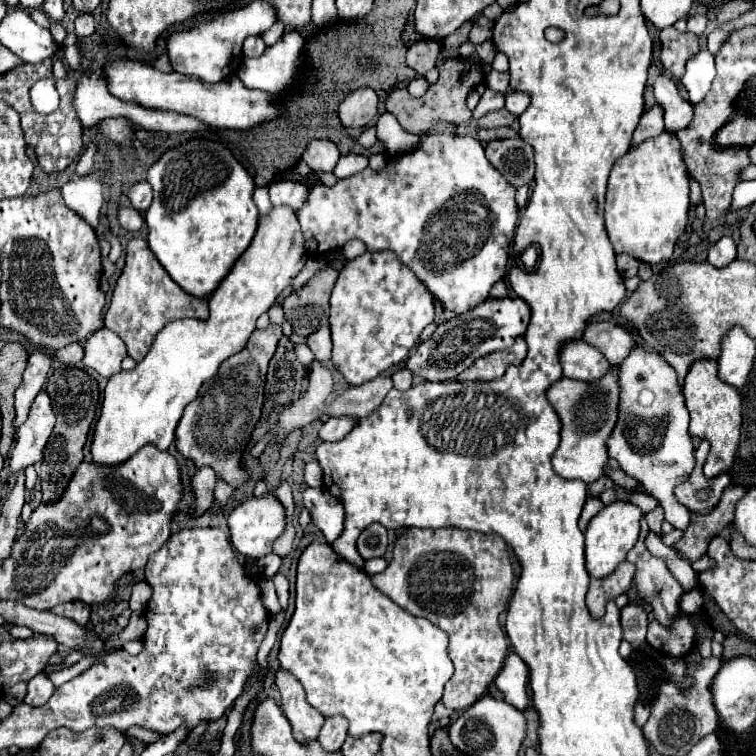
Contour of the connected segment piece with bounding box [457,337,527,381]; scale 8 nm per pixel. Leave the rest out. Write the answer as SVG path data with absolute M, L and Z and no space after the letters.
M517 337L517 341L509 349L501 349L495 353L489 353L487 357L477 359L471 367L467 367L457 379L459 381L491 381L499 379L509 365L517 365L525 359L527 345L523 337Z

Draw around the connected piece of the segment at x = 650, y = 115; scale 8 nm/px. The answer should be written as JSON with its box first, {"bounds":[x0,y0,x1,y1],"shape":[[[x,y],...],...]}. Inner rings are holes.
{"bounds":[633,103,665,145],"shape":[[[655,103],[651,109],[647,109],[635,129],[635,135],[633,135],[633,145],[639,145],[641,141],[649,139],[649,137],[655,137],[659,133],[663,133],[665,127],[663,127],[663,109]]]}

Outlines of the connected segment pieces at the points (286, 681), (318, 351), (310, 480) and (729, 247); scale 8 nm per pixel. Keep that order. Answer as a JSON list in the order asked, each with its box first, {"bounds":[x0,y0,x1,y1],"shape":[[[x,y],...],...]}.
[{"bounds":[275,669,325,739],"shape":[[[279,669],[275,677],[277,677],[277,687],[281,691],[281,709],[287,715],[287,719],[291,719],[293,731],[301,731],[307,739],[317,739],[325,717],[307,703],[305,689],[297,679],[291,677],[291,673]]]},{"bounds":[307,327,331,363],"shape":[[[321,327],[313,335],[309,335],[307,345],[315,353],[317,361],[327,363],[331,359],[331,331],[329,331],[329,327]]]},{"bounds":[305,461,323,487],"shape":[[[309,461],[305,465],[305,483],[309,487],[321,487],[323,485],[323,473],[321,473],[321,467],[317,461]]]},{"bounds":[707,237,737,269],"shape":[[[721,237],[721,239],[709,249],[707,261],[709,261],[713,267],[721,269],[721,267],[729,265],[729,263],[735,259],[735,255],[737,255],[737,247],[735,247],[733,239],[731,239],[731,237]]]}]

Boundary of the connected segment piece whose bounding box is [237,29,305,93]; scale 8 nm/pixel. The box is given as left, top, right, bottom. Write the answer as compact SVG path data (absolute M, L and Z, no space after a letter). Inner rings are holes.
M295 29L285 31L283 37L267 47L261 57L243 59L237 77L247 89L267 93L285 91L299 81L297 61L301 61L301 45L305 45L305 41Z

